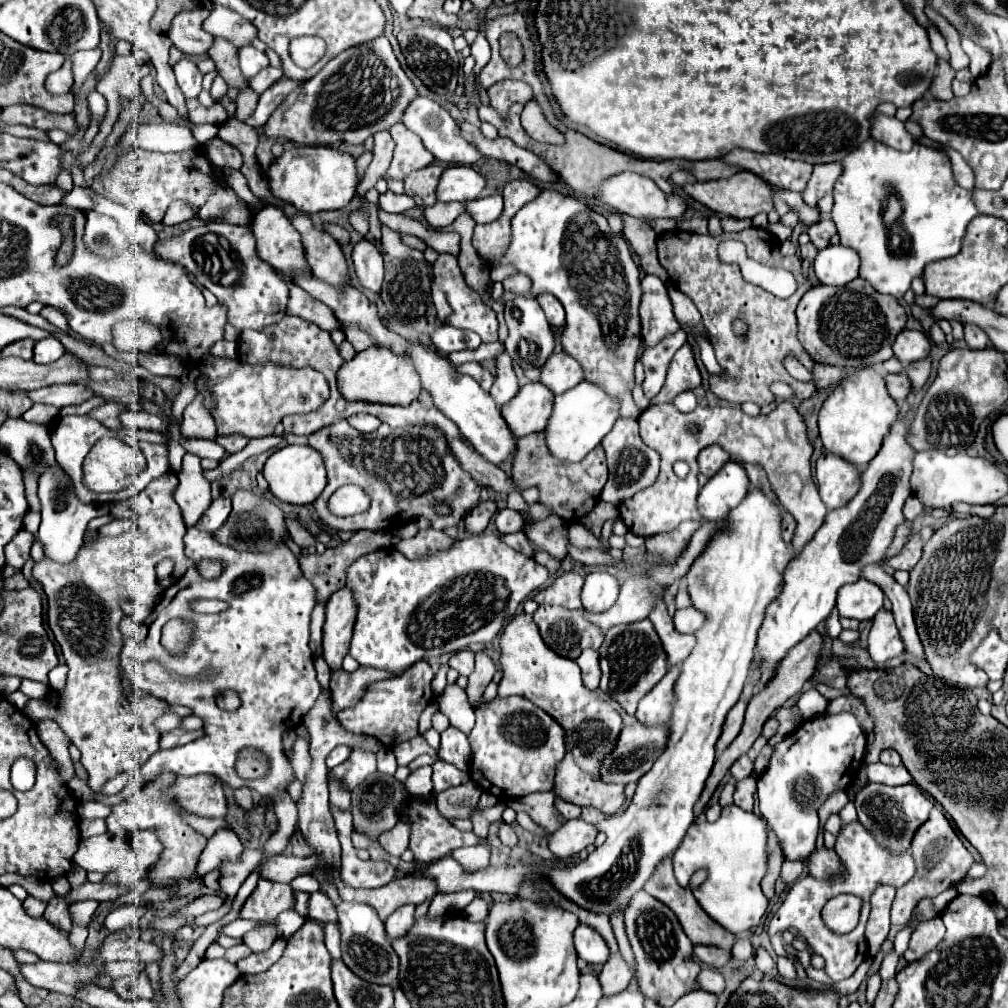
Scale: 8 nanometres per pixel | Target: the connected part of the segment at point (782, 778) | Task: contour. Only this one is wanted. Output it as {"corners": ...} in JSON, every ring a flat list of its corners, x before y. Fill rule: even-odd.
{"corners":[[824,712,814,720,802,722,792,734,788,734,780,744,774,746,774,754,770,758,768,768,758,776,758,804,762,816,780,838,786,860,806,860,806,856,810,856,810,852,816,848,818,808,834,790,842,786,842,778,844,778,844,786,852,782,854,772,858,772,864,760,864,752,866,752,866,734,852,712,838,712,838,714],[800,780,806,780,806,798,802,796,796,798,796,786]]}

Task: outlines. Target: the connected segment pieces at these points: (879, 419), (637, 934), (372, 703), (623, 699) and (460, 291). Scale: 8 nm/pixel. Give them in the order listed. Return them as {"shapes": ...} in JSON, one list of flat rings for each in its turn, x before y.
{"shapes":[[[862,368,846,376,846,380,842,380,842,384,838,384,838,388,834,388,824,400,818,416,820,438,828,452,838,454,862,470,878,454,882,440,896,416,898,406,890,398,884,378,874,368]],[[638,892,630,906,624,912,626,934,636,958,636,978,638,988,660,1006,674,1004,680,996,700,988,696,978,700,972,700,964,694,960,692,944,686,938,676,914,666,908,660,900,654,900,646,892]],[[420,660,400,676,372,684,366,690,366,696,354,708,346,708,346,712,342,710,338,712,338,720,342,728,352,734,372,736,380,740,384,746,396,748,398,744,418,736,418,716,432,702,432,688,430,688,432,678,434,678,434,672,430,664]],[[642,620,642,622,610,628,598,652,600,652,600,668,602,668,600,690,608,694,612,700,616,700,630,716,634,716,638,702,668,672,666,652,662,650,662,642,654,626,650,624,650,620]],[[440,254,438,260,432,264,432,274,434,274,432,300,434,300,434,306,438,310,438,318,444,324,450,324,454,328,464,328,464,330,476,332,482,338,482,342,496,342,498,340,496,314,488,306,484,306,478,292,474,292,464,282,464,276,462,276,462,272,458,268,458,260,454,256,450,256,450,254]]]}

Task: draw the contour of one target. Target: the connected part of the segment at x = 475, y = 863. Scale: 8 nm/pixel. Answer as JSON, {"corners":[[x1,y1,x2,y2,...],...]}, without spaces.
{"corners":[[484,844,478,846,466,846,466,848,458,848,452,852,454,860,458,860,462,866,466,866,468,872,472,870,482,870,488,866,490,860,490,848]]}

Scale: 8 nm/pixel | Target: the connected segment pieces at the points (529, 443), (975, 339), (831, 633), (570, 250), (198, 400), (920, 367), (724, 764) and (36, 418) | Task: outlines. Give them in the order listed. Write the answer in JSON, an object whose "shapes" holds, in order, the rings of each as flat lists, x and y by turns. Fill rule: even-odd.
{"shapes":[[[534,432,534,434,518,440,518,452,516,452,514,464,512,464,512,478,518,484,518,488,538,486,540,502,552,506,552,510,560,518,564,518,568,522,576,522,582,516,586,516,586,512,590,512,590,508,594,508,594,504,598,502,598,496,606,484,608,470,606,470,604,448,602,446,594,448,580,462,564,462,564,460,558,460,556,456,552,456,552,452,548,450,546,434]],[[966,324,964,326,964,340,966,340,968,348,976,348,976,350,982,350,982,348,986,348,990,344,988,334,976,324]],[[835,607,826,620,827,635,833,639,837,638,843,630,840,623,840,616]],[[542,190,536,200,528,202,514,218,512,218,512,238,504,256,494,262,492,266,506,266,512,264,516,272,522,272,530,278,532,287,529,292,515,294,503,293,498,303,506,304,518,296,533,298,537,294,548,292,556,296,564,310,566,310,566,326,562,332,562,346,564,350,578,358,584,368,584,378,602,384,610,394,622,398,620,416,622,418,638,418,640,408,632,400,632,386,634,386,634,364,640,352,640,268,632,260,630,248,620,234,614,234,608,226,608,220,602,214,596,214,580,200,562,194,558,190]],[[196,396,194,402,184,410,184,420,180,424,184,438,202,438,216,440,214,418,202,408,202,396]],[[930,358,908,364,908,366,904,368,904,372,906,372,906,376,908,376,910,382,912,382,912,392,918,392,918,390,926,384,926,380,928,380,928,376,930,376]],[[812,632,810,636,806,636,806,640,798,642,798,644,778,662,778,666,776,666,776,670,774,670,774,676,768,680,770,684,766,684,766,688,762,688,762,690,750,700,748,710,746,710,746,720,744,720,744,726,742,726,742,730,740,730,740,736,736,736,736,740,716,758,716,764,714,764,714,768,712,768,710,778,706,780,706,788,704,788,702,796,700,796,700,802,696,804,696,810,694,810,696,816,704,810,704,806,706,806,708,800,710,800,710,796,714,794,716,786,720,784,720,780,724,778,724,774,728,772,728,768,730,768,742,754,746,754,746,752,750,750,750,746,754,744,754,740,760,736,764,722,766,722,766,720,774,714,774,710,778,710,786,700,790,700,792,696,796,696,796,694,802,690,804,682,814,674,816,654,818,654,818,650,820,650,820,644,822,644,822,638,820,638,818,632]],[[34,404,24,418,26,418,28,422,44,424,44,422,50,422,50,414,56,414,56,416,58,416,58,410,56,410,56,408,50,408,48,404]]]}

